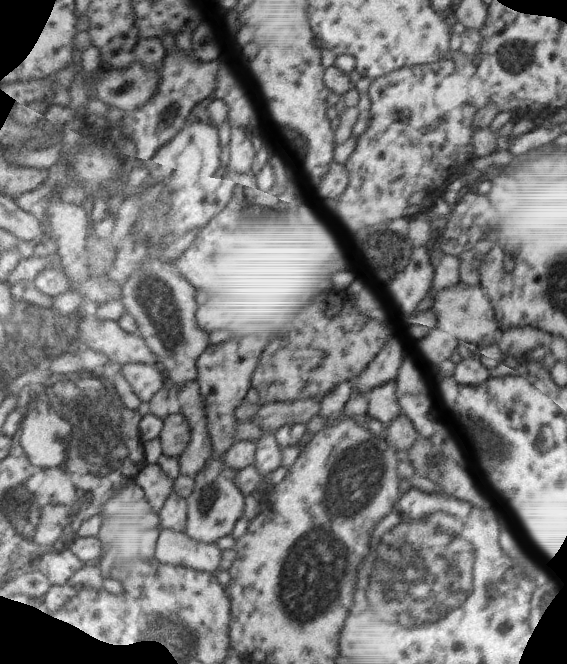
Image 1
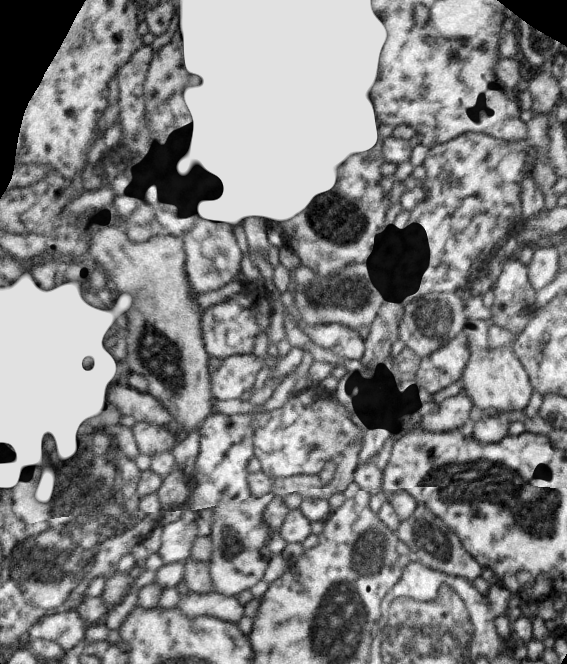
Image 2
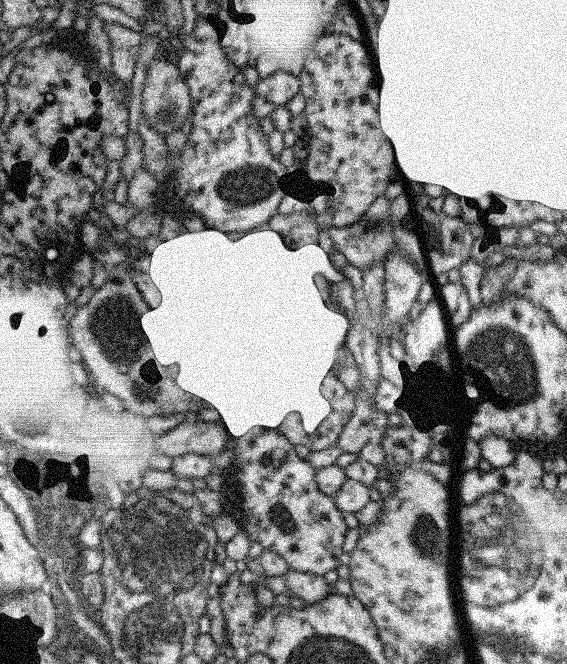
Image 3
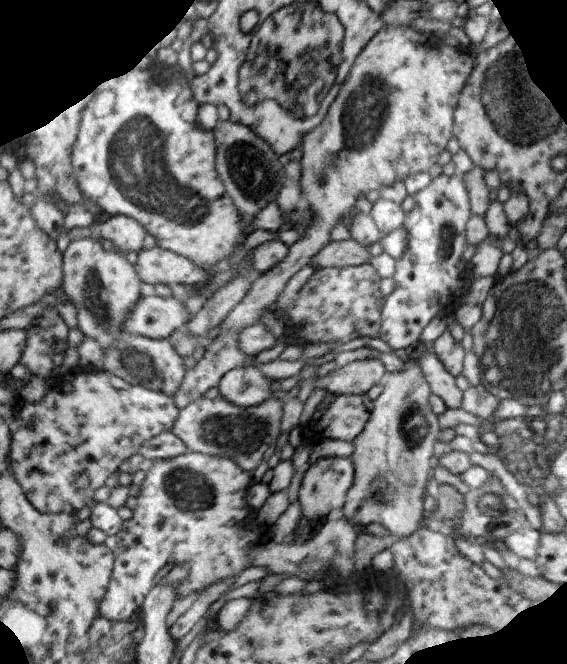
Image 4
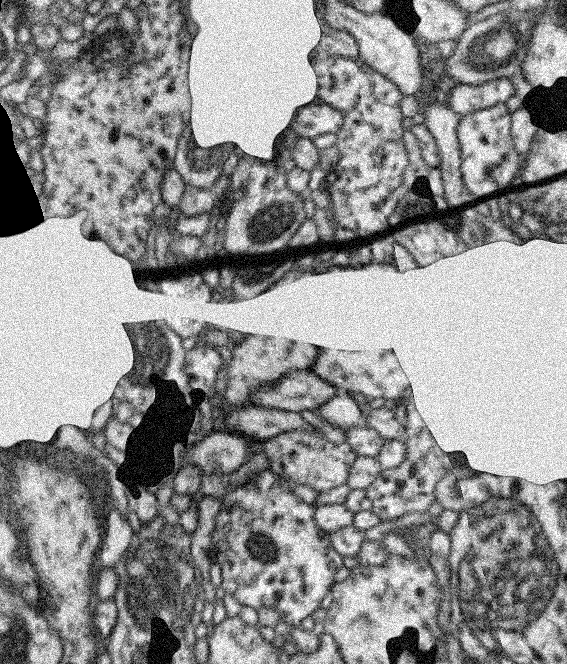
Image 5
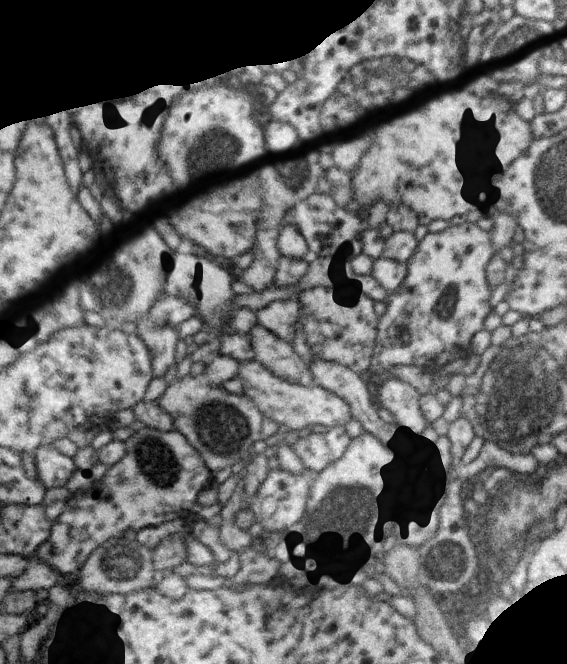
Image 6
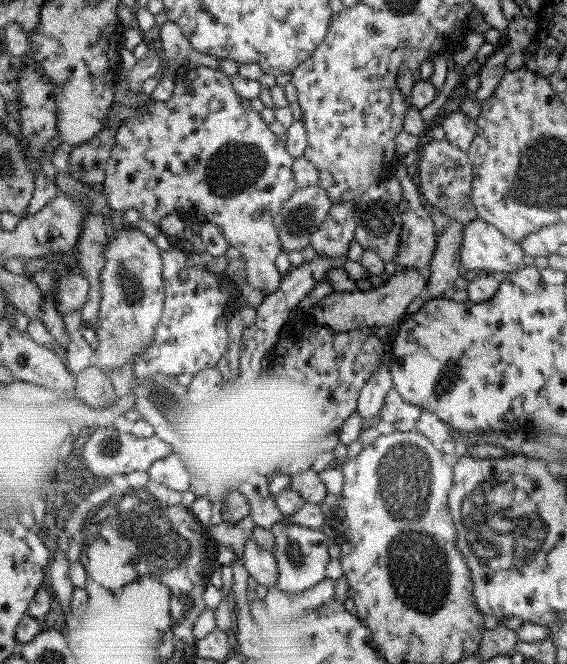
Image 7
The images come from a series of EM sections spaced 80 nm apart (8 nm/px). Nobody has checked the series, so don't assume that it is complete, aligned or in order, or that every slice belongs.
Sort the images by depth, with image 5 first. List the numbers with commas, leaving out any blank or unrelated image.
5, 6, 3, 4, 2, 1, 7

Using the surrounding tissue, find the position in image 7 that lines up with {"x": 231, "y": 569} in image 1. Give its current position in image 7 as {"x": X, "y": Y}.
{"x": 345, "y": 594}

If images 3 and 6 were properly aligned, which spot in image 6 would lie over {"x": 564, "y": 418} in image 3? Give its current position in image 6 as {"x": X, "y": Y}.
{"x": 220, "y": 83}

